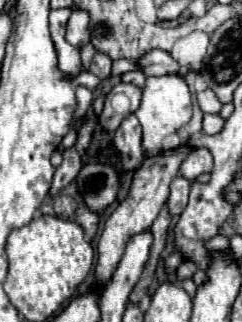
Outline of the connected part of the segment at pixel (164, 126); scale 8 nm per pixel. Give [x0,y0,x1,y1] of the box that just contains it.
[135,74,191,156]

